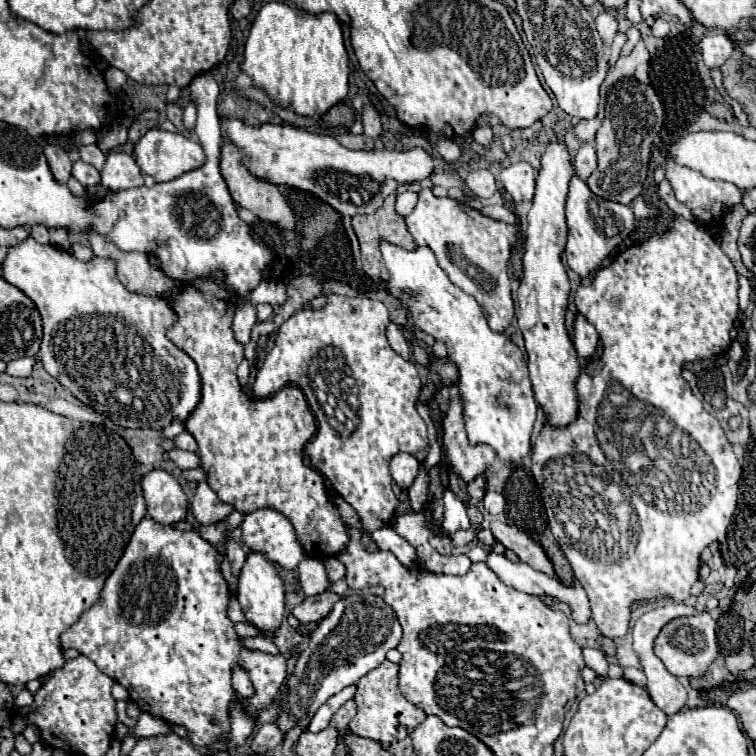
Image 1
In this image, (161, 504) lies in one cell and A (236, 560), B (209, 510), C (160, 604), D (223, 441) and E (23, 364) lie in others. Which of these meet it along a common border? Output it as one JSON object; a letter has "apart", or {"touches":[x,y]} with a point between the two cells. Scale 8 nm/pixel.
{"A":"apart","B":{"touches":[189,504]},"C":{"touches":[159,522]},"D":"apart","E":"apart"}

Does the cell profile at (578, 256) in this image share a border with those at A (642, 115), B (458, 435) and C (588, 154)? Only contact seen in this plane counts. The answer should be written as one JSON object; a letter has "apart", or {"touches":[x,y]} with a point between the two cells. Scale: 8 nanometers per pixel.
{"A":{"touches":[605,198]},"B":"apart","C":{"touches":[581,178]}}

